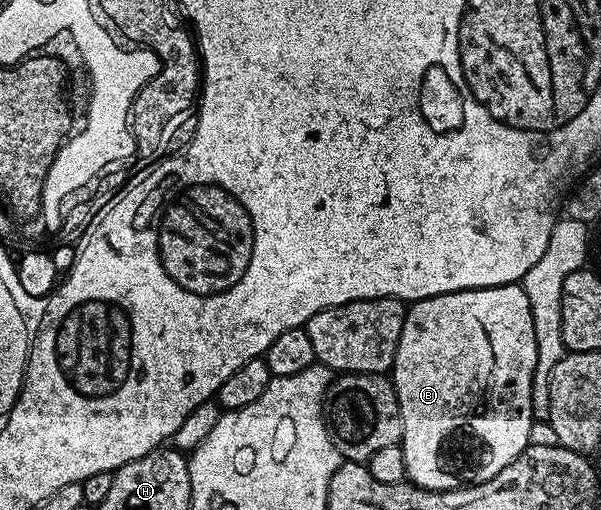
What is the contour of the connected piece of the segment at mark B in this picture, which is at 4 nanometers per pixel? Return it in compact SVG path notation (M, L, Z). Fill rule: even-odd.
M520 283L504 284L494 288L468 288L462 292L448 292L410 303L405 313L403 334L399 334L399 346L395 350L395 362L391 369L393 389L397 392L399 410L403 418L400 446L403 450L408 483L417 484L427 490L451 490L461 488L464 484L487 482L487 478L495 478L495 474L499 474L503 466L509 466L519 454L523 454L523 450L530 445L529 435L534 421L531 410L531 390L536 361L537 347L535 346L535 326L531 322L531 306Z

